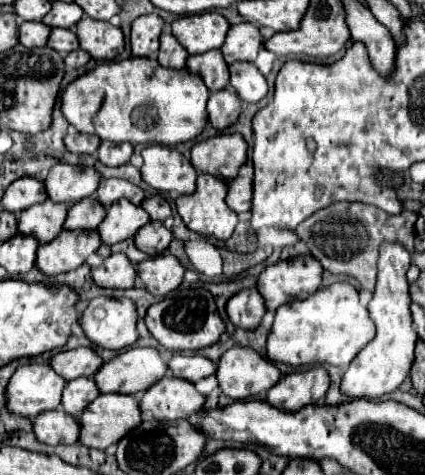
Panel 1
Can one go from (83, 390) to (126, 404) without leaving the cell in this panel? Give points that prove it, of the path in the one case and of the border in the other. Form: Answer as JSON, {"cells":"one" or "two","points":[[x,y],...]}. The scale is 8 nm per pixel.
{"cells":"two","points":[[77,418],[79,418],[80,415],[82,415],[82,411],[85,411],[86,407],[90,403],[92,403],[94,399],[98,398],[99,394]]}

